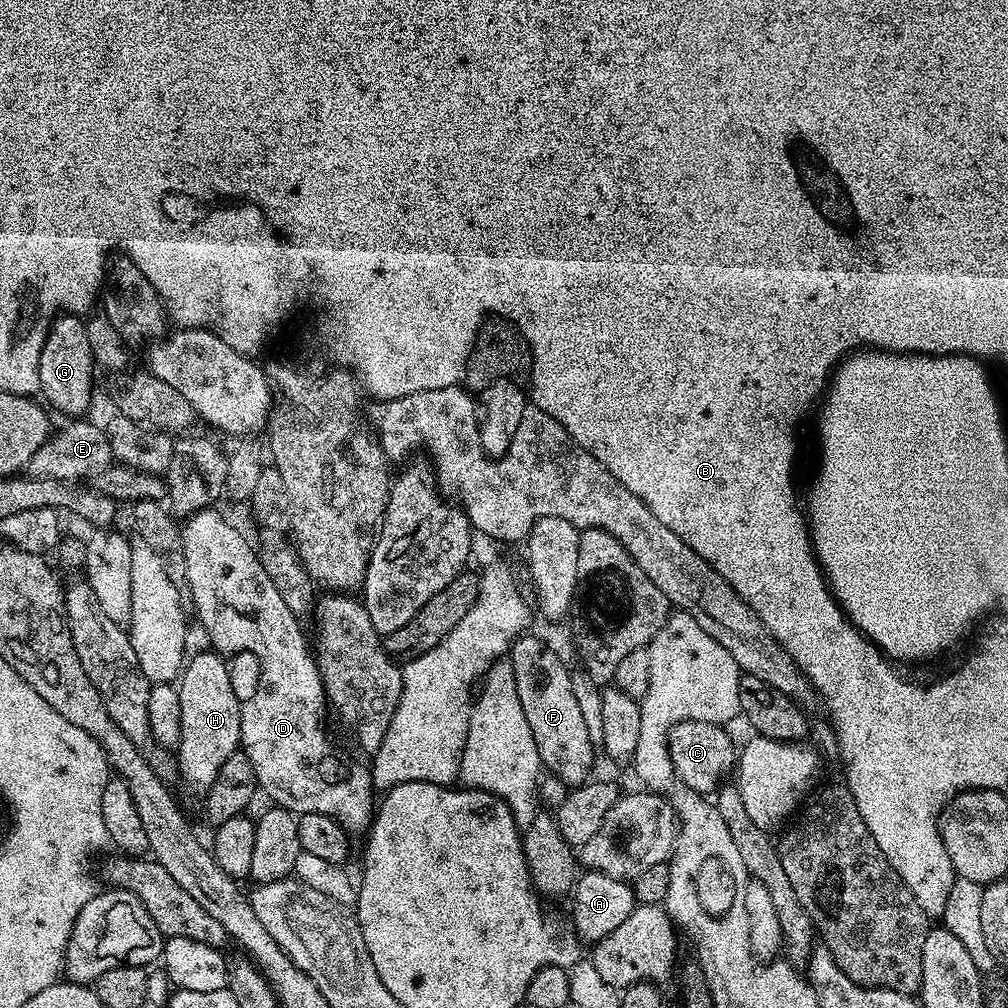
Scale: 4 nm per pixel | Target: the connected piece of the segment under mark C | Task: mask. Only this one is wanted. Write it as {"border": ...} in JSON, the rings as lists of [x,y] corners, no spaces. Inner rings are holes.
{"border":[[[687,720],[678,722],[668,732],[668,753],[672,759],[672,769],[683,787],[701,794],[712,794],[721,787],[724,775],[738,764],[738,744],[732,741],[729,729],[722,724]]]}

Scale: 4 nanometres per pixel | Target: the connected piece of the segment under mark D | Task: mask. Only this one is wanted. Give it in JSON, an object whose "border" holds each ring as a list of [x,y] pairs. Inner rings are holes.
{"border":[[[215,507],[194,512],[183,521],[180,529],[185,544],[187,577],[190,580],[191,607],[196,610],[202,627],[212,639],[211,647],[217,653],[249,652],[260,663],[260,685],[249,700],[241,703],[241,730],[239,747],[254,766],[256,783],[269,796],[273,805],[301,814],[317,812],[332,816],[349,834],[367,833],[378,807],[378,792],[372,786],[372,770],[367,763],[359,764],[336,752],[324,733],[326,697],[324,683],[316,665],[310,640],[300,629],[301,621],[282,600],[278,587],[267,576],[257,556],[253,541],[247,540],[226,522],[223,511]]]}

